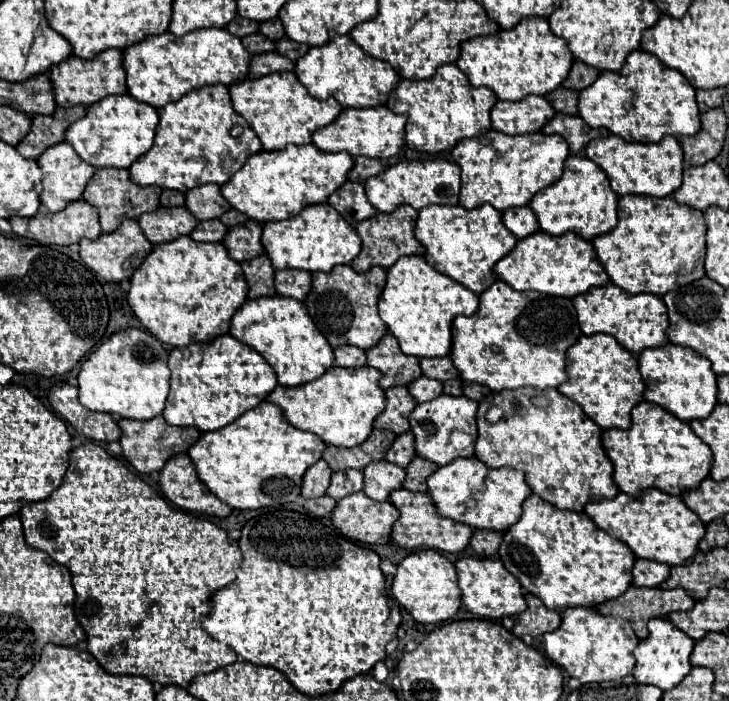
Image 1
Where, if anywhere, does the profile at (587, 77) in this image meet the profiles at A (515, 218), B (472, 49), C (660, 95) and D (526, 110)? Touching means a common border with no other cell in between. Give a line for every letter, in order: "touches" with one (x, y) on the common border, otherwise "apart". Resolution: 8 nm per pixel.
A: apart
B: touches (569, 72)
C: touches (591, 83)
D: apart

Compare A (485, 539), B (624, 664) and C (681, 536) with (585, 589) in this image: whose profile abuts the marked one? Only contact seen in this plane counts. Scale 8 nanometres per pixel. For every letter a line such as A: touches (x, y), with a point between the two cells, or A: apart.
A: touches (499, 545)
B: touches (578, 606)
C: touches (610, 533)

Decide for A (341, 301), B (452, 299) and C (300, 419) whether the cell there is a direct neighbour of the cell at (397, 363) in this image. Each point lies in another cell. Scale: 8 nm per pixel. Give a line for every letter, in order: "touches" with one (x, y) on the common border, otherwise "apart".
A: touches (378, 342)
B: touches (401, 349)
C: touches (381, 377)

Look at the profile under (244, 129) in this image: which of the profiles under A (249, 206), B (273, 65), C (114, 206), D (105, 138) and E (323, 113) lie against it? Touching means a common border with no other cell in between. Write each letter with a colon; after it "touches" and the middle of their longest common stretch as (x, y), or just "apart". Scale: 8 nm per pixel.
A: touches (241, 167)
B: apart
C: touches (142, 186)
D: touches (153, 140)
E: touches (244, 118)

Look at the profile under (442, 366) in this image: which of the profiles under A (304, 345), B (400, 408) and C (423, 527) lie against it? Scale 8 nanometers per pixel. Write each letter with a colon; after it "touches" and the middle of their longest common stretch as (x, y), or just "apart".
A: apart
B: apart
C: apart

